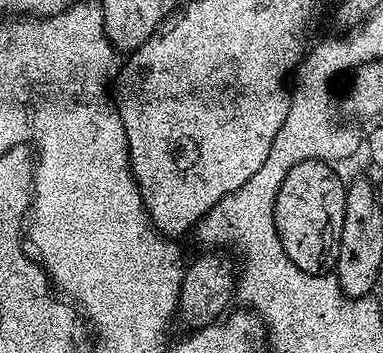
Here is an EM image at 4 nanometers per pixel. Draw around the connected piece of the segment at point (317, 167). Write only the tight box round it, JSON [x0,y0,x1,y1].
[275,160,346,274]

